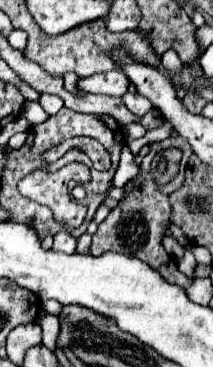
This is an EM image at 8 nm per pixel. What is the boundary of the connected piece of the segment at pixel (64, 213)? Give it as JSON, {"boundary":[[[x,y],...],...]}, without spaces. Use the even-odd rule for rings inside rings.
{"boundary":[[[71,163],[55,173],[35,169],[19,182],[18,190],[31,201],[49,205],[57,221],[63,221],[69,227],[79,227],[87,215],[87,207],[79,207],[71,201],[67,191],[67,183],[71,179],[87,183],[91,173],[83,163]]]}

